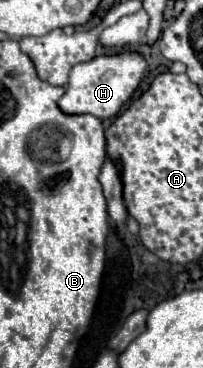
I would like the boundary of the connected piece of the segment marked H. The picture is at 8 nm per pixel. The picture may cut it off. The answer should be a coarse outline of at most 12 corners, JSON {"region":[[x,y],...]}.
{"region":[[130,52],[76,64],[58,106],[114,118],[146,60]]}

